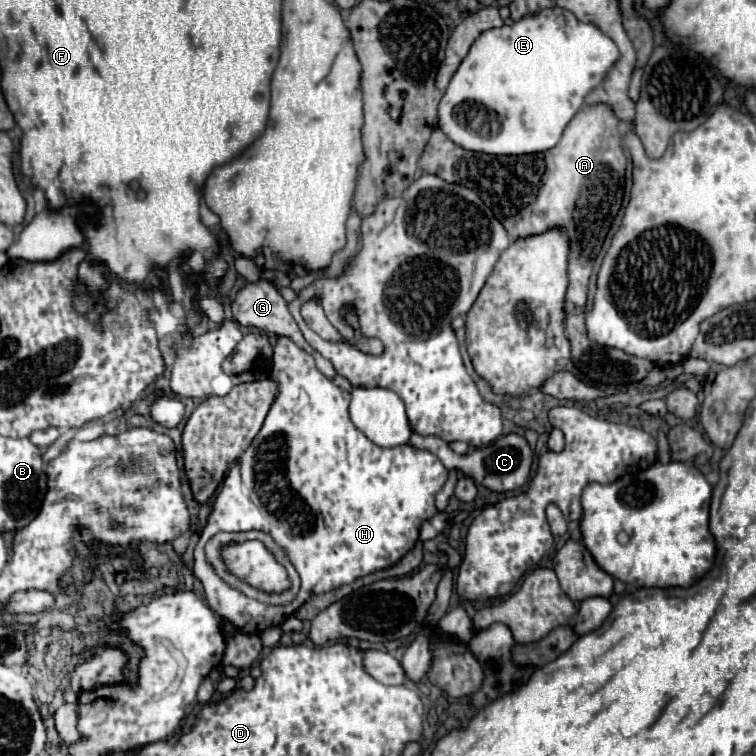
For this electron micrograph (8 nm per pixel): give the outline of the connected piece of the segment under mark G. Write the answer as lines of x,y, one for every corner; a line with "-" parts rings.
259,280
259,282
247,284
243,290
237,292
237,298
233,300
233,318
235,318
241,326
249,326
249,328
257,328
257,330
261,330
261,332
271,332
271,334
281,334
281,336
291,338
301,350
305,350
307,354
311,354
311,356
315,358
319,372
323,372
327,378
333,378
333,376
337,374
335,368
333,368
333,364
331,364
327,358
323,358
315,348
311,348
311,346
307,344
307,340
303,338
303,334
301,334
301,330
299,330
297,322
293,320
293,316
291,316
291,312
289,312
287,306
289,306
289,304
283,300
283,296
279,294
279,290
275,288
273,282
269,282
269,280

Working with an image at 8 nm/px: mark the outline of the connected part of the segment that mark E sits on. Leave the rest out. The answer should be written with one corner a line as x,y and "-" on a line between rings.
563,8
529,14
513,26
483,32
463,58
439,102
439,128
461,148
485,154
533,154
553,148
565,126
583,106
583,98
597,88
619,58
615,42
593,24
579,22

